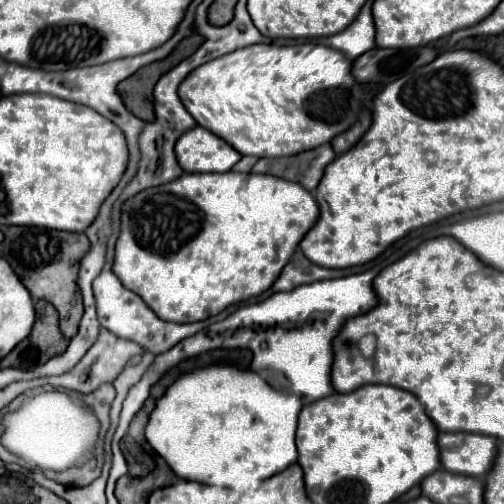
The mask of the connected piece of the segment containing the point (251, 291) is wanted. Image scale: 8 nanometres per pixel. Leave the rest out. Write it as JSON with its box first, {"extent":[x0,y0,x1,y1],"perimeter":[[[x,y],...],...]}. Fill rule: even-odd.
{"extent":[112,170,318,320],"perimeter":[[[232,170],[182,174],[168,184],[146,188],[124,202],[112,272],[162,320],[206,320],[230,304],[248,300],[268,290],[316,218],[318,204],[314,196],[296,182],[270,174],[242,174]]]}

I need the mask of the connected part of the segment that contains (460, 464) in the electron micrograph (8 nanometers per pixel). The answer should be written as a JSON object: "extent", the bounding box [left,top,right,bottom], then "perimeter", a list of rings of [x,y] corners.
{"extent":[438,432,496,476],"perimeter":[[[440,432],[438,446],[442,456],[442,468],[456,474],[484,476],[496,458],[496,438],[470,432]]]}

